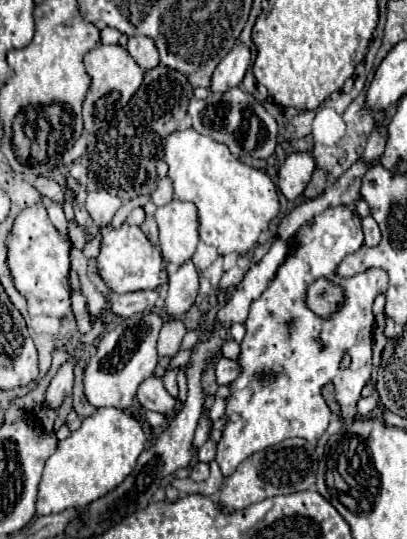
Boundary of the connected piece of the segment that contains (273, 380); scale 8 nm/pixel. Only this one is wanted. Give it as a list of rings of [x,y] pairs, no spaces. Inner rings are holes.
[[[348,206],[328,208],[300,228],[298,240],[300,246],[278,268],[276,278],[270,282],[266,292],[252,302],[248,320],[244,322],[246,336],[240,344],[242,354],[238,356],[242,372],[230,384],[232,394],[226,398],[226,412],[224,412],[226,424],[216,450],[216,462],[224,476],[230,476],[244,458],[268,446],[274,446],[286,438],[300,436],[310,442],[320,438],[328,428],[328,404],[322,398],[320,390],[328,382],[334,382],[336,386],[336,400],[342,408],[342,418],[344,420],[356,418],[358,414],[356,402],[372,372],[372,322],[374,322],[372,304],[378,294],[386,292],[388,276],[378,268],[368,268],[352,278],[336,276],[336,266],[342,262],[342,258],[356,252],[364,244],[360,216]],[[318,278],[328,278],[330,282],[338,284],[344,290],[344,304],[334,312],[332,318],[326,320],[318,318],[310,308],[306,308],[306,290]],[[344,354],[348,354],[352,362],[348,368],[340,370],[340,360]]]

